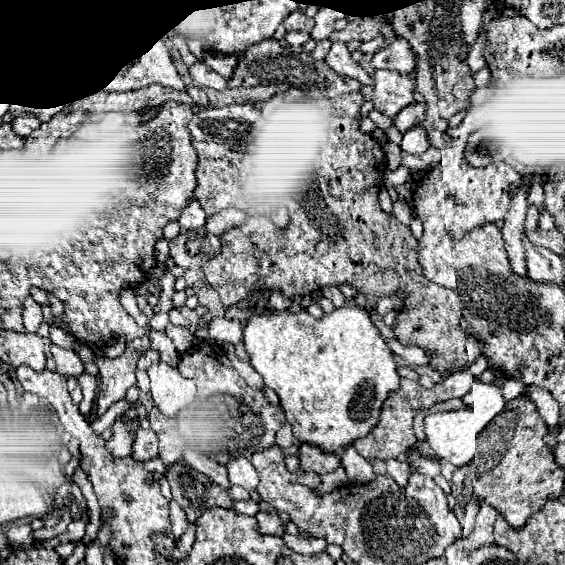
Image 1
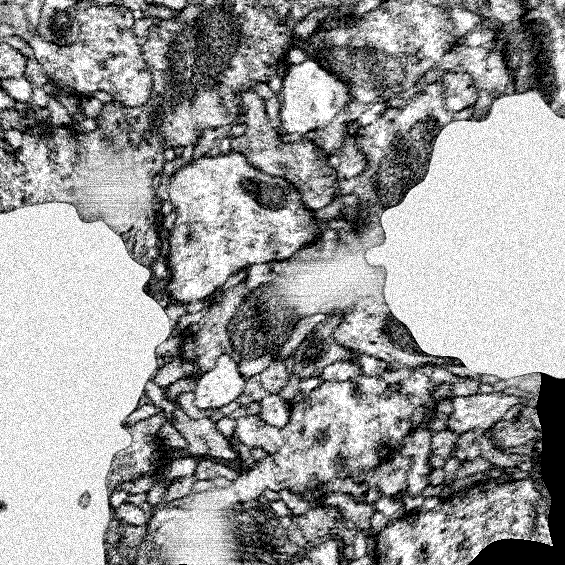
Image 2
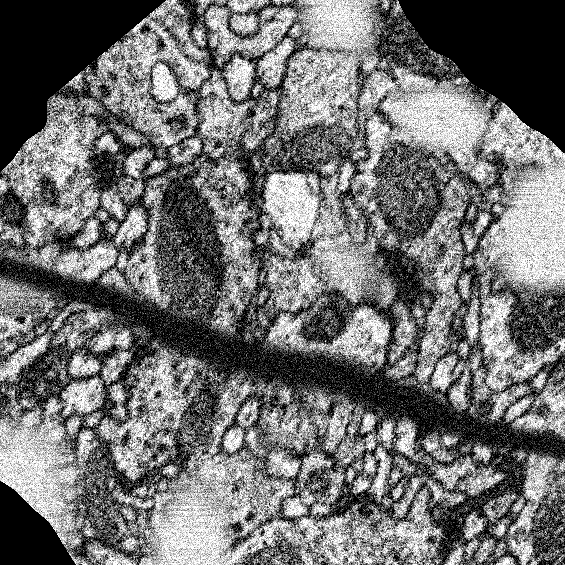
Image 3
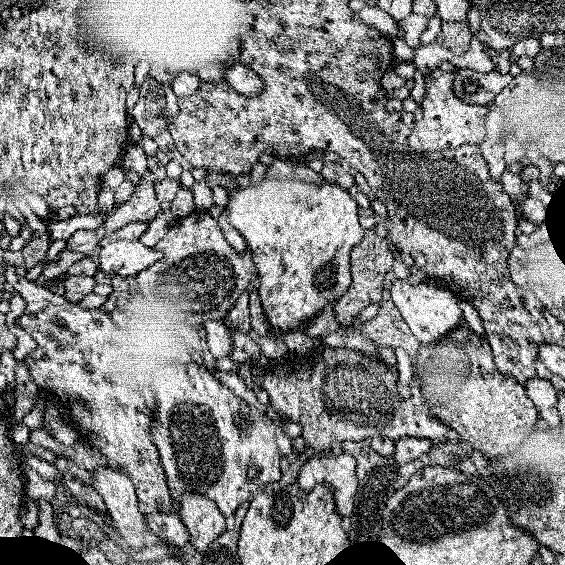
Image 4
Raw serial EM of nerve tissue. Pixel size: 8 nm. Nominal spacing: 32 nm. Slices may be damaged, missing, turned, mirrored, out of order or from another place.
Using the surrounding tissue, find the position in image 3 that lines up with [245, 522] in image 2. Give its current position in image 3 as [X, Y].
[557, 523]

